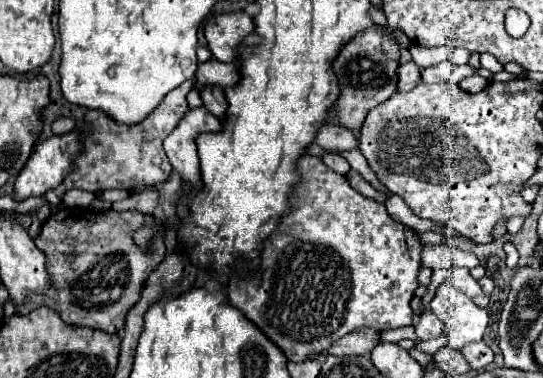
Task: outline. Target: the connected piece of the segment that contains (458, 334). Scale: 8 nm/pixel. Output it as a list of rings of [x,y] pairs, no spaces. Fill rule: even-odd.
[[[446,280],[434,300],[430,302],[432,312],[442,320],[452,348],[462,348],[470,342],[478,342],[490,322],[488,312],[478,308],[464,292],[460,292],[450,280]]]

